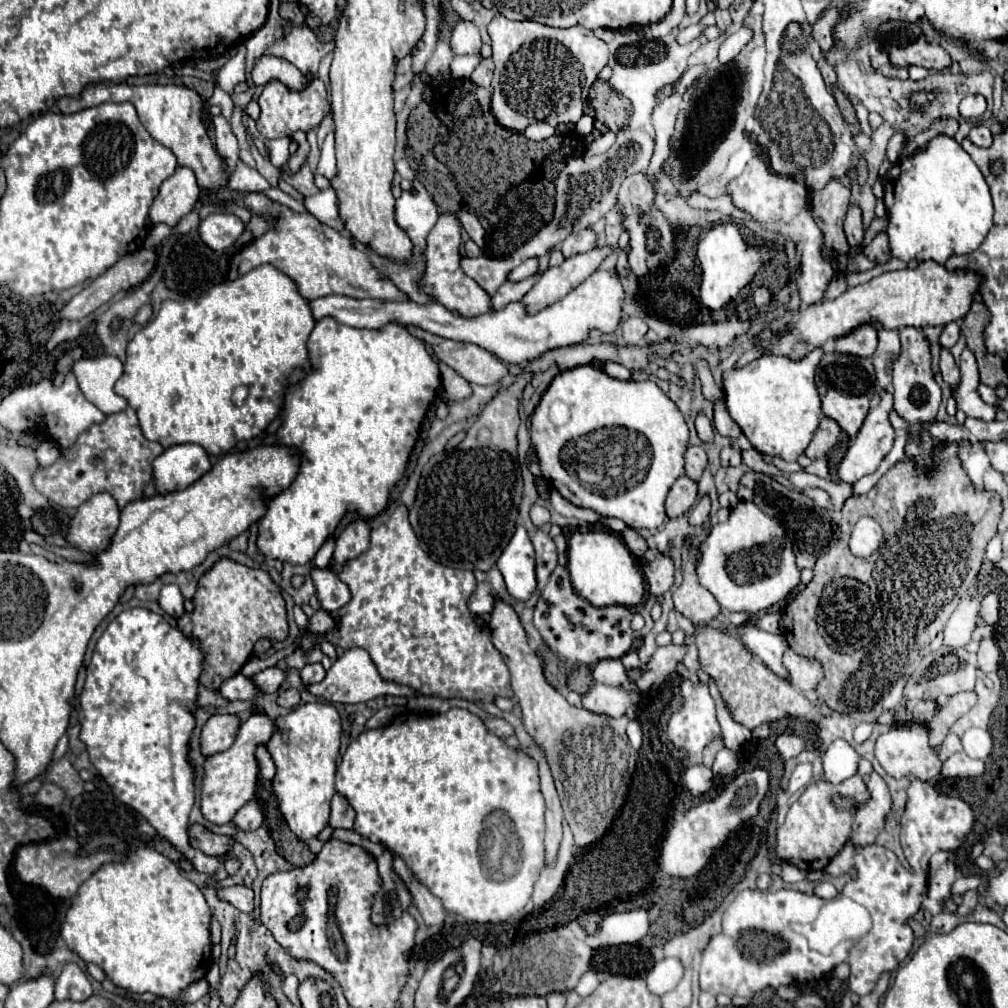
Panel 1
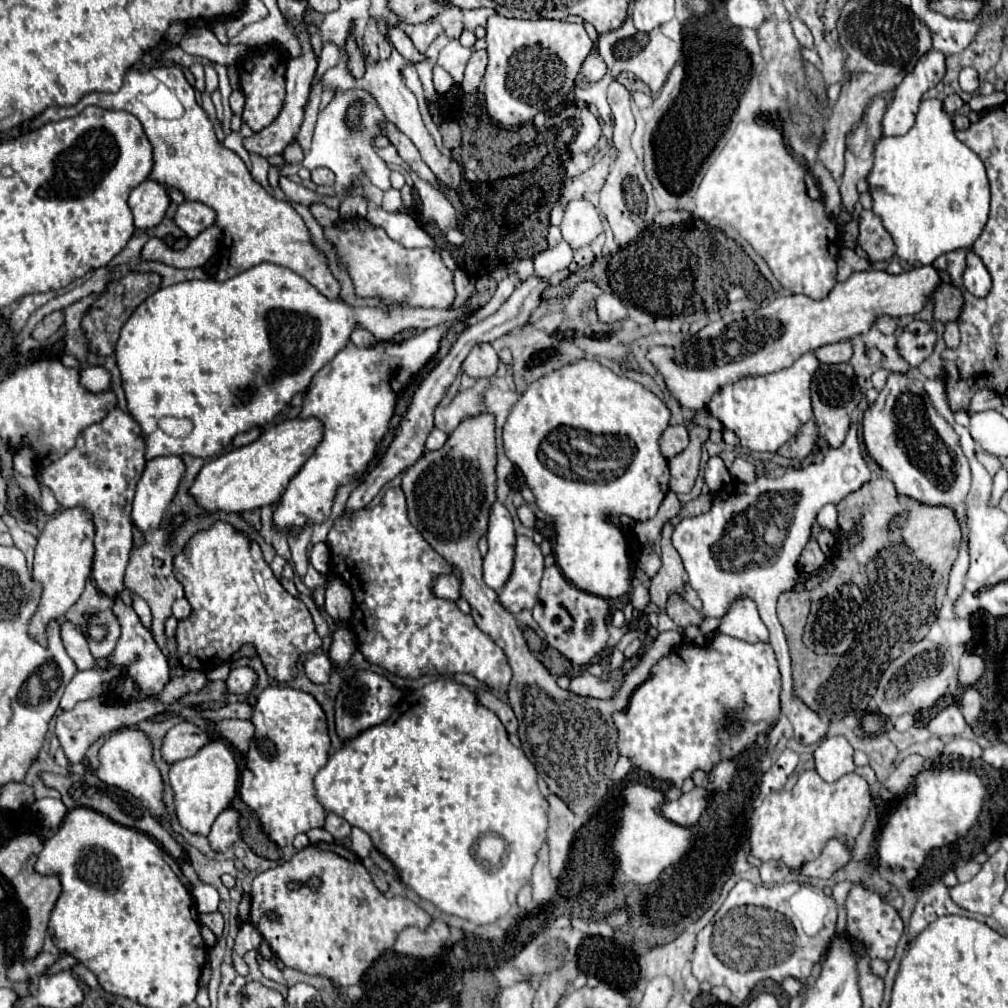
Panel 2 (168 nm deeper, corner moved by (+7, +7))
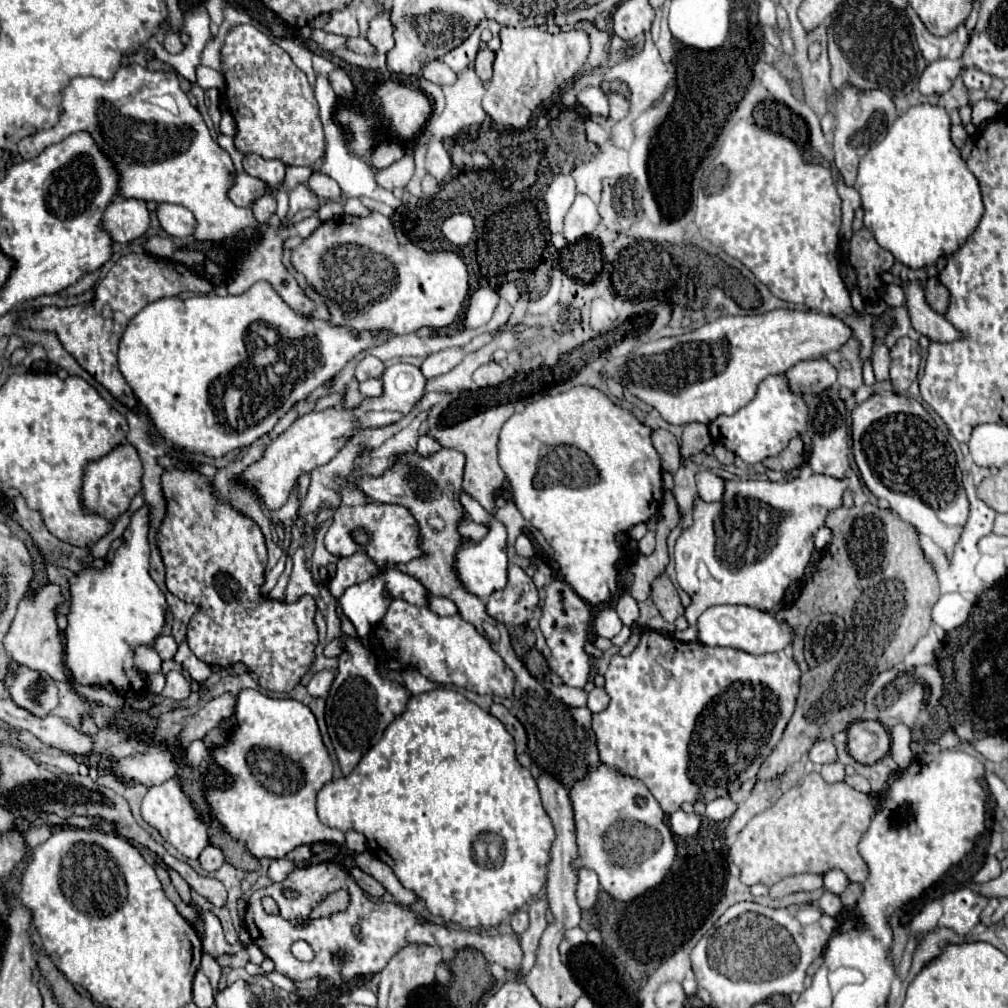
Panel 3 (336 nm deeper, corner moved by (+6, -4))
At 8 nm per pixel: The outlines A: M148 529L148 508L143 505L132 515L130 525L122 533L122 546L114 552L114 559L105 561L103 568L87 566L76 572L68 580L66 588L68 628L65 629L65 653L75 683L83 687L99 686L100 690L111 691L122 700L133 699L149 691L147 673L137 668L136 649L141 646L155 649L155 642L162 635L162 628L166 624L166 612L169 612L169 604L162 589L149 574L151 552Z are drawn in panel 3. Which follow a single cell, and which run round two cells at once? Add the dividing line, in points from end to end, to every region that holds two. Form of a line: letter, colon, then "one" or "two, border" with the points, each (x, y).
A: one

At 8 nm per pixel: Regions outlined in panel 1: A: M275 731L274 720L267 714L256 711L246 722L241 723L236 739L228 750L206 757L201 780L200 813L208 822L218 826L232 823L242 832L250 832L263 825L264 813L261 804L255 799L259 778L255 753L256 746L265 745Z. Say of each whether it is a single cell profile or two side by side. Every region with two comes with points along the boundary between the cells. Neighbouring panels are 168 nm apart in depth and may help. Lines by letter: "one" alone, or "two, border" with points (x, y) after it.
A: two, border (254, 799), (250, 799), (231, 818), (231, 822)

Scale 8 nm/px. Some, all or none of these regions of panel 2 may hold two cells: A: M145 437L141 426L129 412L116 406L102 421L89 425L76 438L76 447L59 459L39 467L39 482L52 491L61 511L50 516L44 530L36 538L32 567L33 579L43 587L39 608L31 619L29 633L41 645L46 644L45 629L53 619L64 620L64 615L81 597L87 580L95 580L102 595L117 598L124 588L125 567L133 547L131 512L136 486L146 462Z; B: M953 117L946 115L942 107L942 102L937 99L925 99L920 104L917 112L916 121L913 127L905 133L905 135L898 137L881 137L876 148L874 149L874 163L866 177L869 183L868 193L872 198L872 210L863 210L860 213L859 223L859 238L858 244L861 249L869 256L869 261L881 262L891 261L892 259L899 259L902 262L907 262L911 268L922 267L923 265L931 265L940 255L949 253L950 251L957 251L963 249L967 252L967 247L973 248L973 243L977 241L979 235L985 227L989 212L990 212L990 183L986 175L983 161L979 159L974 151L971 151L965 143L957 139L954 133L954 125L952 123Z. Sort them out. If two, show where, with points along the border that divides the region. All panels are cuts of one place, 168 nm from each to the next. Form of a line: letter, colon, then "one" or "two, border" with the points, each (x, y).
A: two, border (61, 509), (79, 505), (84, 506), (91, 514), (95, 529), (91, 576)
B: two, border (872, 209), (892, 238), (896, 256)

